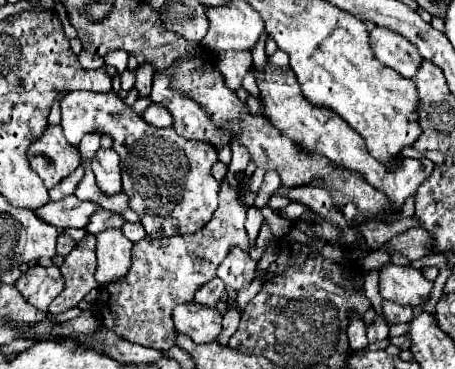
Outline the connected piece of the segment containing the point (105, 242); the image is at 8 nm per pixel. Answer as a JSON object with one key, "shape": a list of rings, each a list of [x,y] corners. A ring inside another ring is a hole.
{"shape":[[[109,228],[97,238],[97,272],[95,278],[99,284],[107,284],[109,280],[119,280],[129,270],[131,260],[131,240],[119,228]]]}

